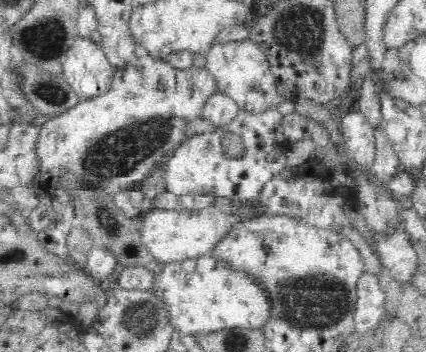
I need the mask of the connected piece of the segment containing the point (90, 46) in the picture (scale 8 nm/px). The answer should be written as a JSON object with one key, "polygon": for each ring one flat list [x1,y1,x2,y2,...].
{"polygon":[[78,36,62,58,63,74,82,99,99,97,111,89,116,72,104,47,89,37]]}

